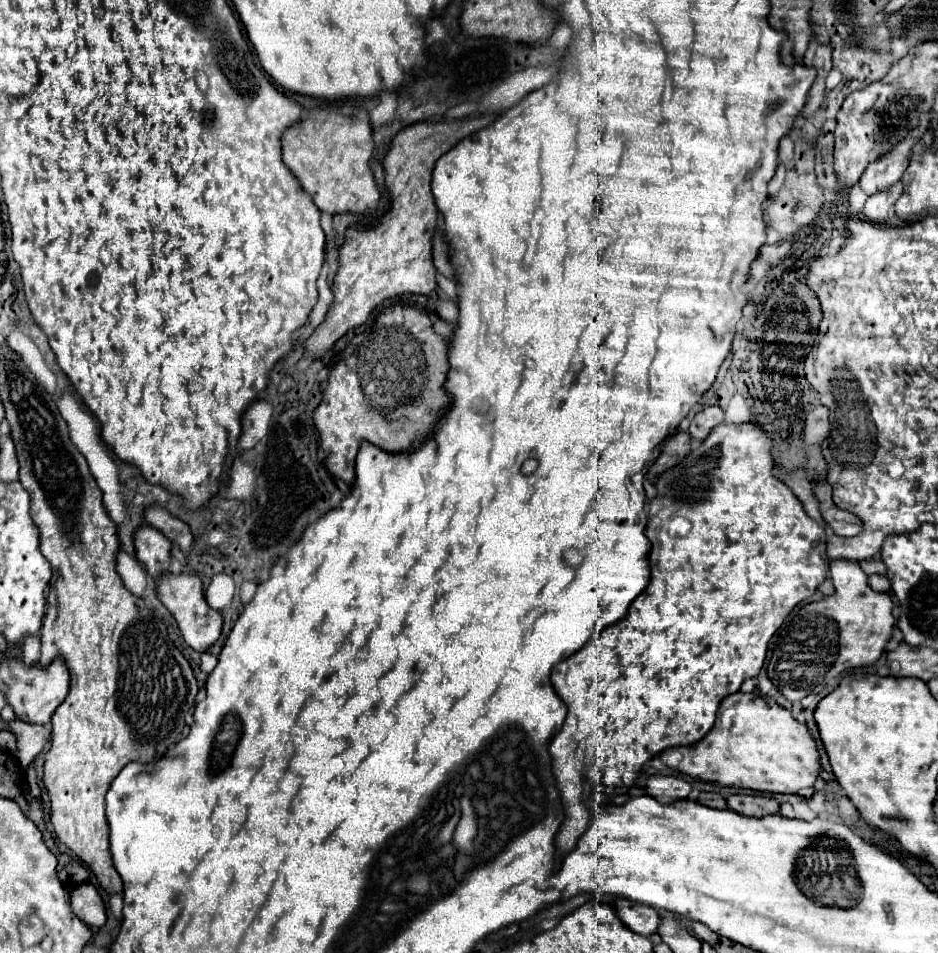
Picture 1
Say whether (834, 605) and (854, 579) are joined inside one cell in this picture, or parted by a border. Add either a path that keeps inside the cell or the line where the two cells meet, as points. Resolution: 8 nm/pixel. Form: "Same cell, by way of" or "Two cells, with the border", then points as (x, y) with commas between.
Same cell, by way of (835, 606)

